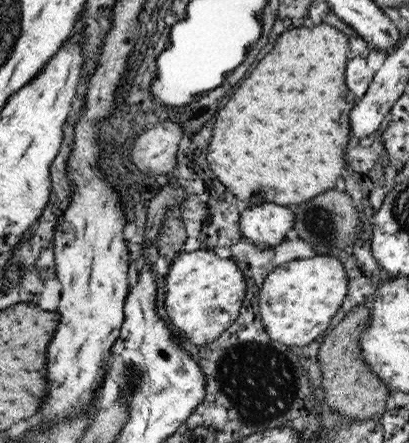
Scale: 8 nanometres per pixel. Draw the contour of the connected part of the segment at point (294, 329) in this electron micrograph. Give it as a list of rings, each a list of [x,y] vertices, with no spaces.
[[[317,254],[313,258],[291,260],[275,267],[263,280],[261,291],[258,292],[262,323],[273,340],[283,342],[285,346],[303,347],[317,340],[341,309],[347,294],[347,274],[338,257]]]

